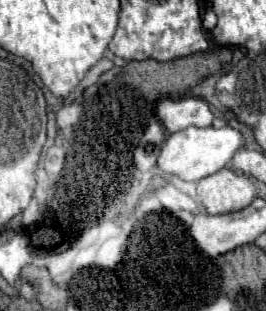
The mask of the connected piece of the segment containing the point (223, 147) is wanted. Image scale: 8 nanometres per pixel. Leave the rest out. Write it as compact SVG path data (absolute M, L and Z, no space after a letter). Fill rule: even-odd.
M189 126L181 132L169 134L169 138L165 140L157 166L163 174L175 174L181 180L201 180L205 176L211 176L223 168L229 166L233 154L245 146L245 138L239 130L231 128L231 126L223 126L223 128L195 128Z

